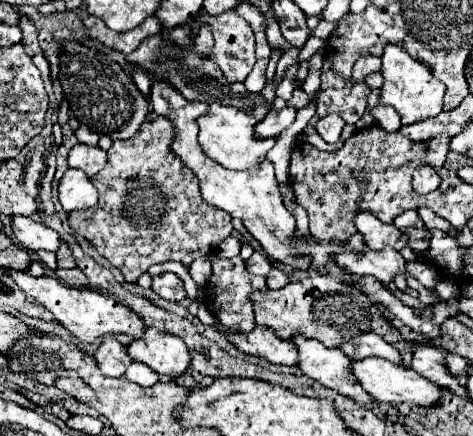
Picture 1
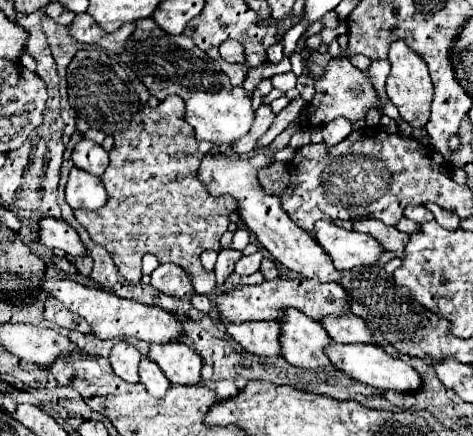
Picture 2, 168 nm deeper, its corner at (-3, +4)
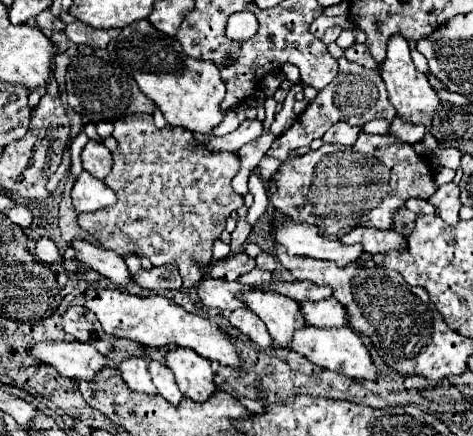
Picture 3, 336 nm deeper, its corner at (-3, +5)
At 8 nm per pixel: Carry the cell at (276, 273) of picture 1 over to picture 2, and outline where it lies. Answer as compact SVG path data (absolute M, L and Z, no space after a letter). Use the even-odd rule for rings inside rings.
M264 258L264 260L262 260L260 272L264 274L264 278L266 278L266 280L276 280L276 278L280 278L280 272L278 272L276 264L274 264L270 258Z

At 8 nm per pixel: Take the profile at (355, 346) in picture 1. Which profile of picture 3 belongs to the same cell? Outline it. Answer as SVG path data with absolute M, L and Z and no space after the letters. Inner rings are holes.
M328 297L322 301L300 303L300 311L302 311L302 317L308 321L308 325L314 325L314 327L332 329L332 327L348 325L346 309L334 297Z

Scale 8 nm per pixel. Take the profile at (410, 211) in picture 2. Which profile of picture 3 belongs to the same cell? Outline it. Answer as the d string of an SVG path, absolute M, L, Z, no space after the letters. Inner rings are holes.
M410 199L406 203L406 207L416 215L434 215L434 213L438 213L438 209L434 205L430 205L428 201L424 201L424 199Z

